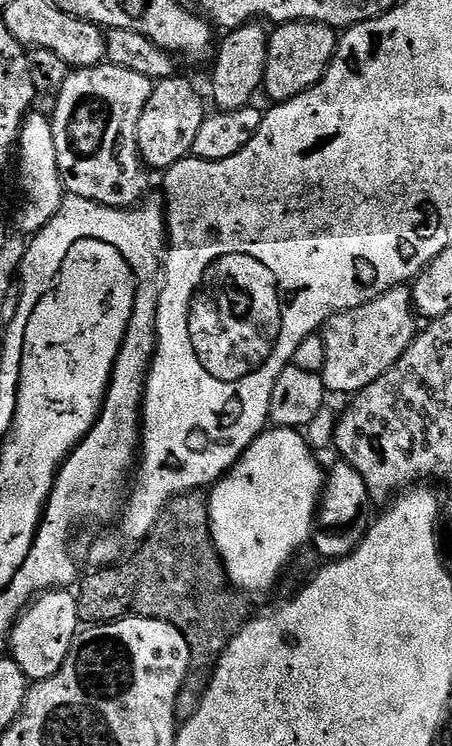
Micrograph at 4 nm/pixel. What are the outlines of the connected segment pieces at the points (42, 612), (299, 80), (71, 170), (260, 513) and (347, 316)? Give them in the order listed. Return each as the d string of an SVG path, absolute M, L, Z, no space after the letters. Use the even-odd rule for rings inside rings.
M53 590L36 597L16 619L10 637L10 656L18 662L29 681L45 680L58 670L70 654L70 646L82 627L76 597L68 590Z
M295 20L289 24L273 27L268 37L268 57L266 58L266 70L264 71L263 95L268 95L269 101L279 102L292 100L298 94L310 90L328 73L328 68L332 64L332 59L336 53L337 43L337 29L328 28L318 22Z
M96 64L93 68L77 68L67 73L64 85L60 88L60 93L56 96L56 109L50 112L52 121L52 133L54 134L54 144L58 150L58 170L60 176L64 179L64 187L69 193L78 198L86 198L90 202L98 202L102 206L111 208L135 208L145 199L148 192L149 169L146 167L143 158L140 156L138 140L138 124L142 118L143 108L147 104L153 90L153 81L147 80L142 74L134 74L134 70L126 70L117 64Z
M269 427L260 433L260 437L254 441L237 460L236 465L232 467L231 472L225 472L219 480L216 481L211 489L208 498L208 520L212 523L212 541L220 555L220 561L224 563L224 569L228 575L229 582L245 594L253 594L252 592L268 592L276 584L276 579L284 572L284 567L292 560L292 555L313 539L314 529L318 524L317 509L320 506L321 497L324 494L326 472L320 469L317 453L312 451L309 446L305 433L295 428L278 428Z
M408 286L391 288L386 294L362 306L331 316L322 329L326 348L325 366L322 371L325 389L329 393L355 394L361 392L366 386L370 386L370 382L382 378L382 374L386 374L386 370L390 370L390 366L394 366L394 362L398 362L398 358L402 358L402 354L406 354L406 350L416 340L418 331L416 320L418 321L418 313L412 307L412 290Z

